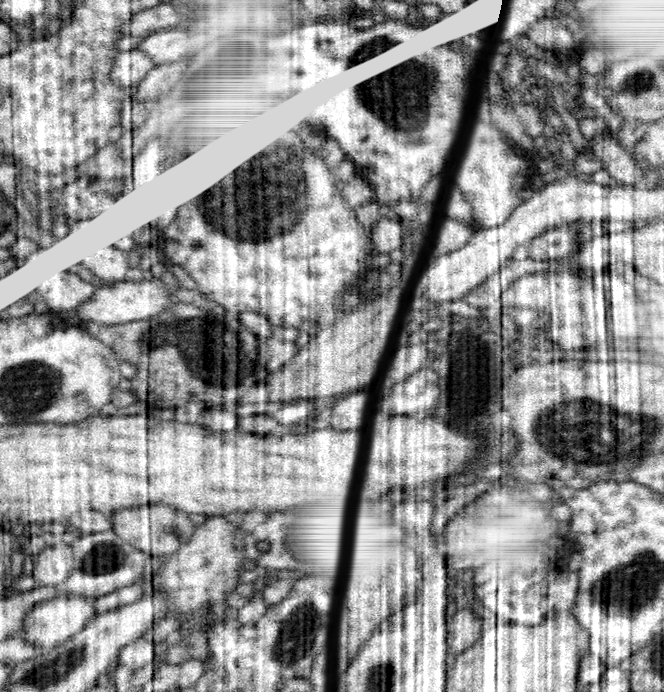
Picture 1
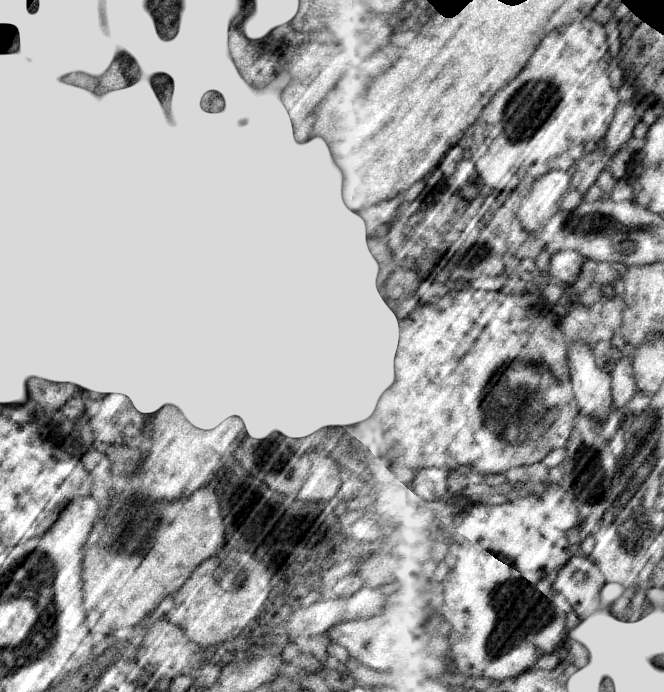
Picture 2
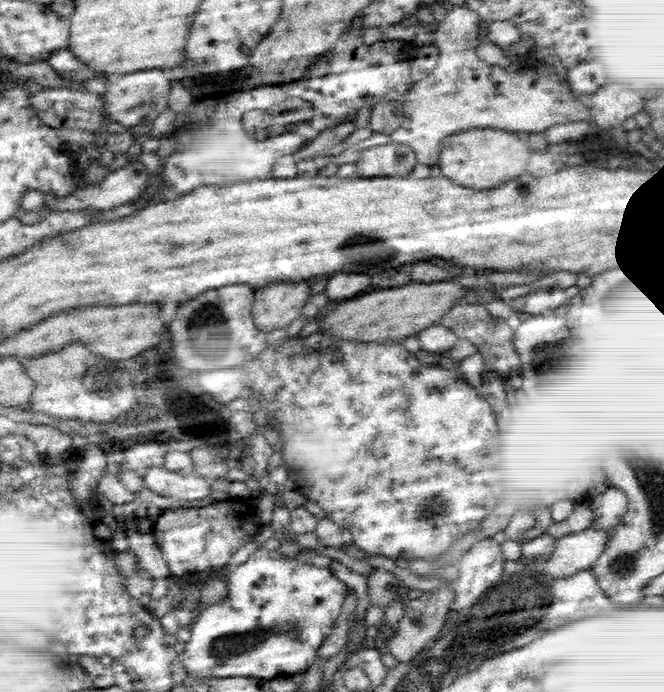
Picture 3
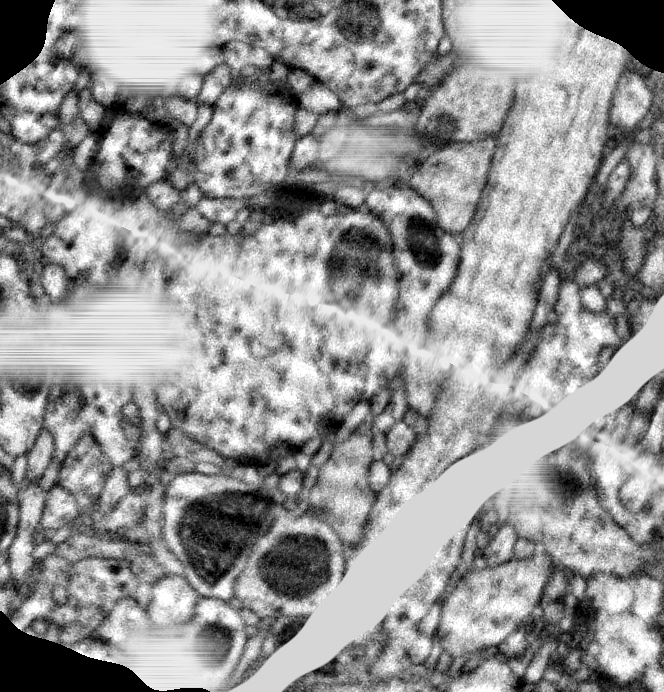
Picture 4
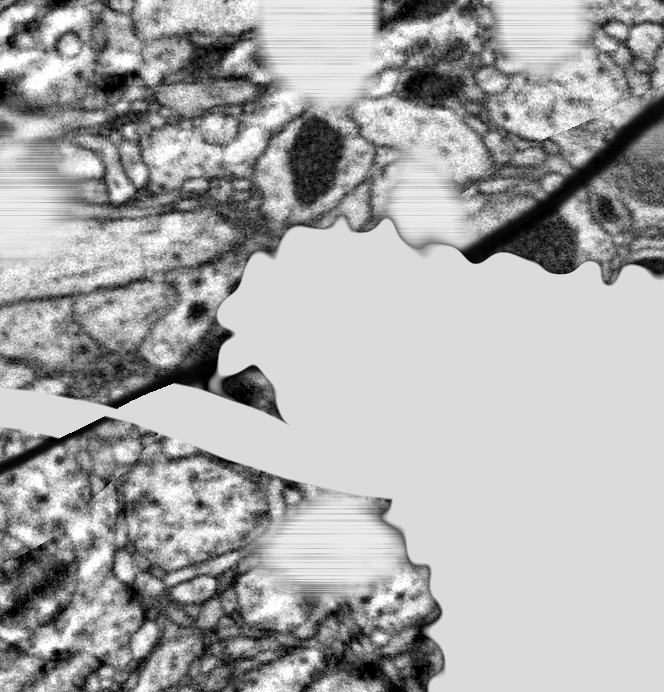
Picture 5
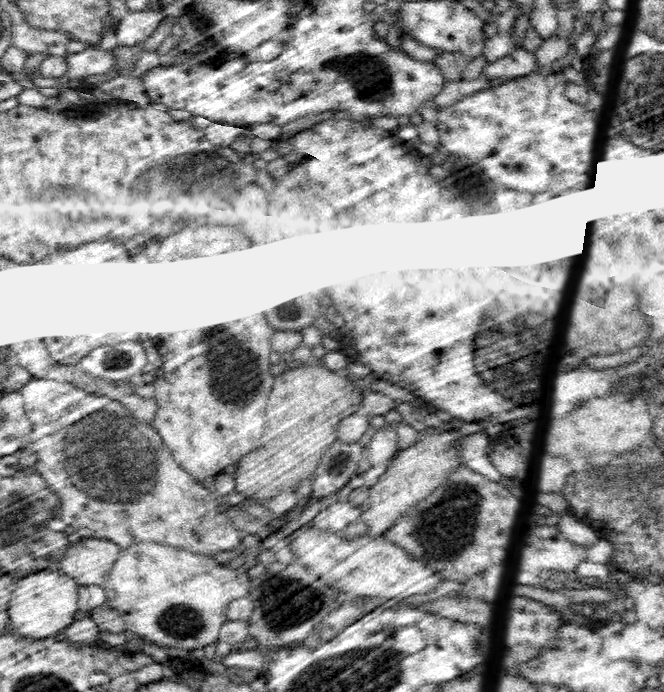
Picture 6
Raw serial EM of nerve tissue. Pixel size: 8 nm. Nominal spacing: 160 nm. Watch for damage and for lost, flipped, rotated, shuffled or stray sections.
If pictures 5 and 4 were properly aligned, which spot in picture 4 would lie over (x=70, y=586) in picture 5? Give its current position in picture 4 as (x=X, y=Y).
(x=263, y=2)

